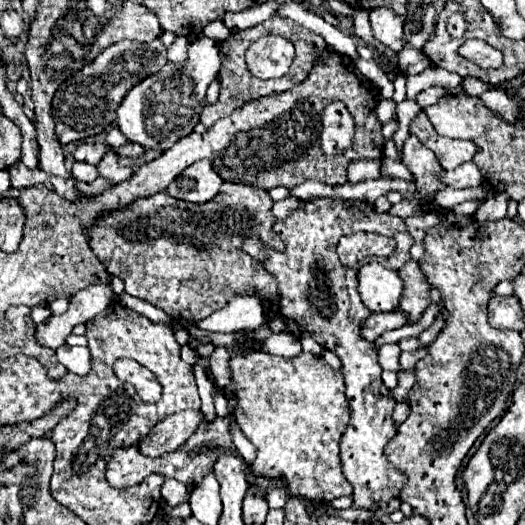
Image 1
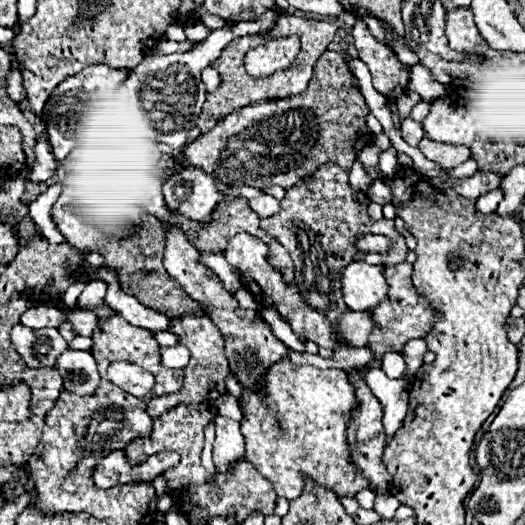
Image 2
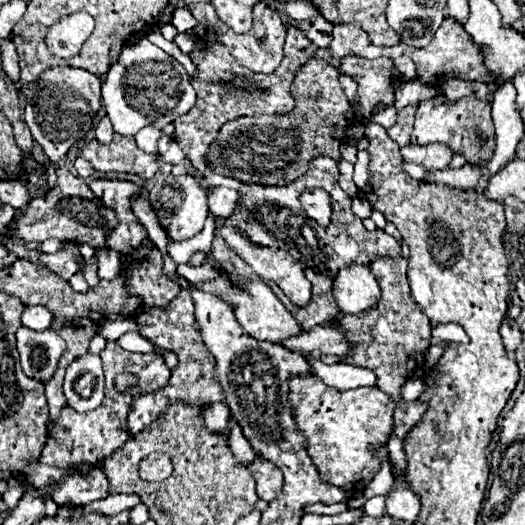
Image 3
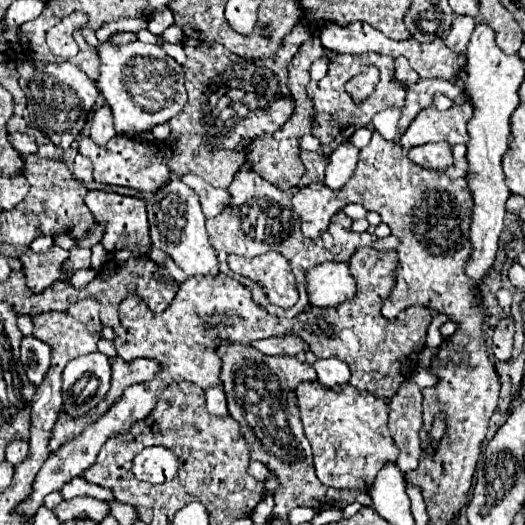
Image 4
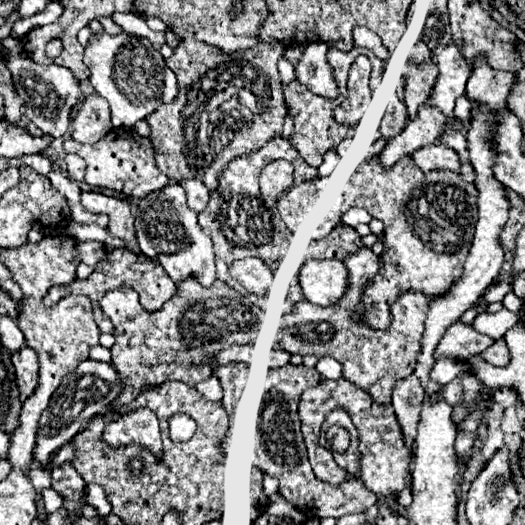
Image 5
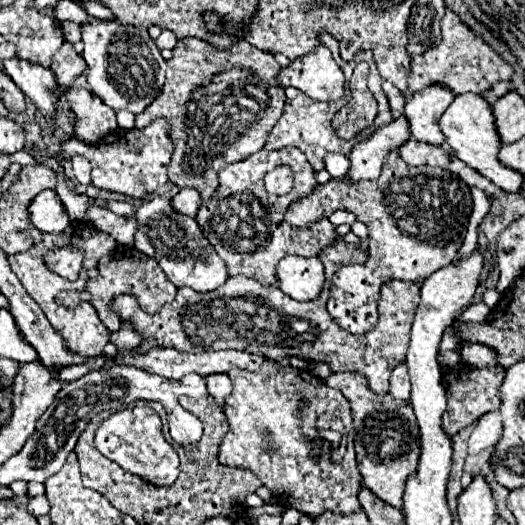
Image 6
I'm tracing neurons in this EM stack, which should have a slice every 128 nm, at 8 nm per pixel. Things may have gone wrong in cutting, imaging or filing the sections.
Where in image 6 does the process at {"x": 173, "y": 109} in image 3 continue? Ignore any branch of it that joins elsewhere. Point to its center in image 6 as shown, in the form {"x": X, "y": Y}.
{"x": 124, "y": 68}

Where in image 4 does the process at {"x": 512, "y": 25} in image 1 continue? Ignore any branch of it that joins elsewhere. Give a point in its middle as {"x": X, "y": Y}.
{"x": 493, "y": 82}

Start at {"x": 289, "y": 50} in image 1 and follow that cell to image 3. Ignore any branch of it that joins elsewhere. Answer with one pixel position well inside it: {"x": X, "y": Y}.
{"x": 260, "y": 51}

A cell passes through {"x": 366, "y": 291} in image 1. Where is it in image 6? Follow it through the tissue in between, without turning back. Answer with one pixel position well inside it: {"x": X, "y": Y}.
{"x": 302, "y": 278}

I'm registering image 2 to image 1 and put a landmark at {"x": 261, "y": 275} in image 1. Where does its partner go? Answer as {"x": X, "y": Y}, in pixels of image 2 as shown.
{"x": 262, "y": 273}

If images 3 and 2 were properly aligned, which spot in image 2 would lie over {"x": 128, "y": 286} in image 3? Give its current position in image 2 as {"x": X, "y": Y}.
{"x": 129, "y": 289}

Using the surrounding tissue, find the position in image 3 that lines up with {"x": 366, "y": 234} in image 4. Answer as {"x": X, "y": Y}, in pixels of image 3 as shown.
{"x": 370, "y": 236}

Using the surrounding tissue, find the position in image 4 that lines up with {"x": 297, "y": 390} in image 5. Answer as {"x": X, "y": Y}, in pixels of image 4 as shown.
{"x": 291, "y": 388}

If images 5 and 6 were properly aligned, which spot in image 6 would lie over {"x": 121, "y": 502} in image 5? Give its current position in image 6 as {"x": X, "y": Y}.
{"x": 133, "y": 506}

